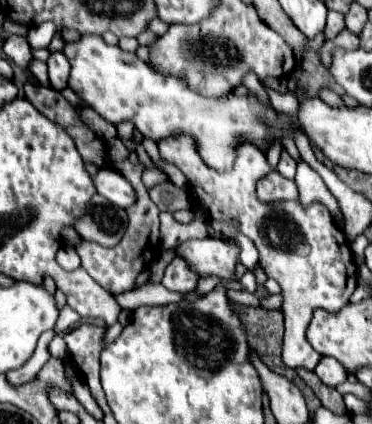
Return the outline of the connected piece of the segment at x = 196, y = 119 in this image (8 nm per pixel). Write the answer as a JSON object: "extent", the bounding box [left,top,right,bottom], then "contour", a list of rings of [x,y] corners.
{"extent":[62,35,294,171],"contour":[[[82,35],[74,43],[66,43],[62,53],[70,61],[70,79],[68,87],[74,93],[90,103],[90,107],[100,113],[106,121],[118,125],[120,121],[134,121],[136,129],[152,139],[160,141],[170,137],[176,131],[190,133],[200,147],[204,161],[218,169],[228,171],[234,163],[236,147],[242,145],[240,137],[246,137],[256,145],[264,147],[264,139],[270,133],[272,141],[280,139],[284,133],[294,137],[292,123],[286,115],[280,115],[272,107],[264,107],[254,95],[230,97],[230,99],[206,99],[188,89],[182,79],[164,77],[140,61],[134,53],[122,51],[118,45],[110,47],[98,35]]]}

